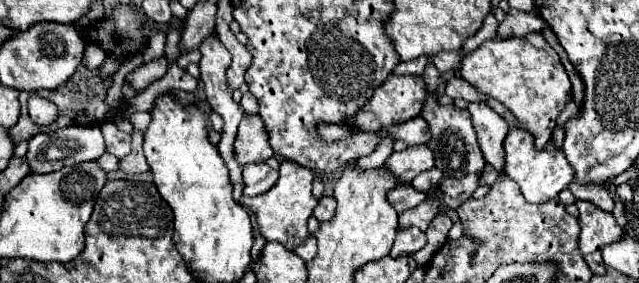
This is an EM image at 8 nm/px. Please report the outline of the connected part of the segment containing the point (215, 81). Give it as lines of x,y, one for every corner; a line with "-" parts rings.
210,34
206,40
202,40
200,44
200,52
202,52
202,60
200,60
200,74
202,74
202,82
204,82
204,92
208,98
208,104
212,106
214,112
218,112
224,118
224,130
222,130
222,140
218,144
220,156
226,162
226,166
230,168
230,182
234,186
234,198
238,200
242,196
242,168
238,166
238,162
234,160
234,152
232,152
232,144
234,144
234,136
236,136
236,128
244,116
244,110
240,104
236,104
232,100
232,92
230,86
226,84
226,68
230,66
230,52
224,48
224,44
218,40
216,34

